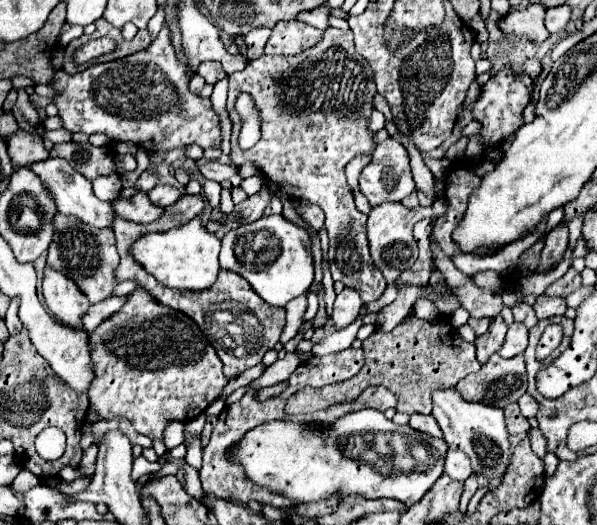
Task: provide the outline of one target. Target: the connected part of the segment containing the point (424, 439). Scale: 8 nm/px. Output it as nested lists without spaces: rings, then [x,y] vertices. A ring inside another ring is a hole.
[[[360,410],[352,412],[340,420],[336,420],[326,430],[316,430],[312,426],[300,426],[294,422],[266,422],[250,430],[238,446],[232,448],[232,460],[240,462],[246,470],[246,476],[258,484],[266,486],[274,492],[280,492],[298,502],[316,502],[322,498],[330,498],[336,490],[344,496],[358,494],[364,498],[394,498],[400,502],[420,502],[422,496],[430,490],[430,486],[444,472],[448,444],[444,440],[436,440],[428,434],[420,434],[410,426],[398,426],[388,420],[380,410]],[[378,432],[400,432],[420,440],[428,448],[428,470],[426,472],[392,472],[382,476],[372,466],[364,462],[356,462],[346,458],[340,452],[340,442],[346,442],[352,434],[378,434]]]

